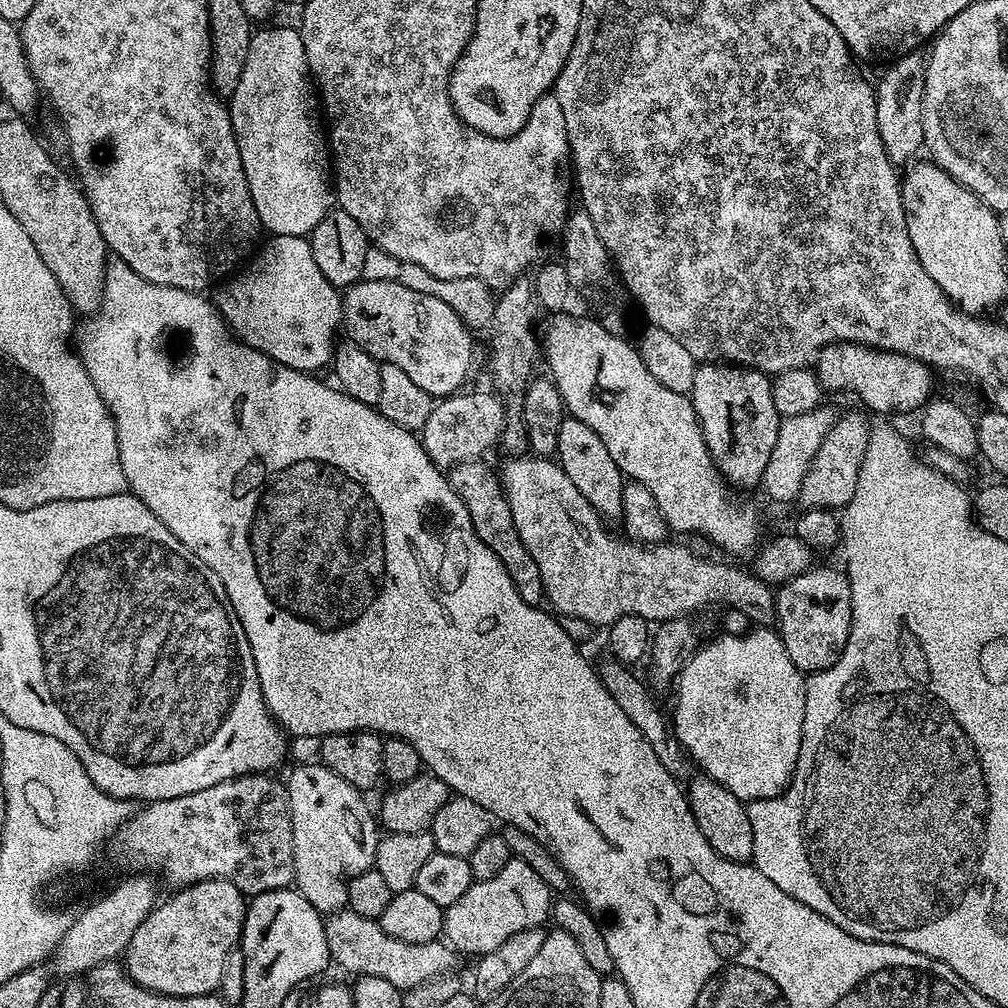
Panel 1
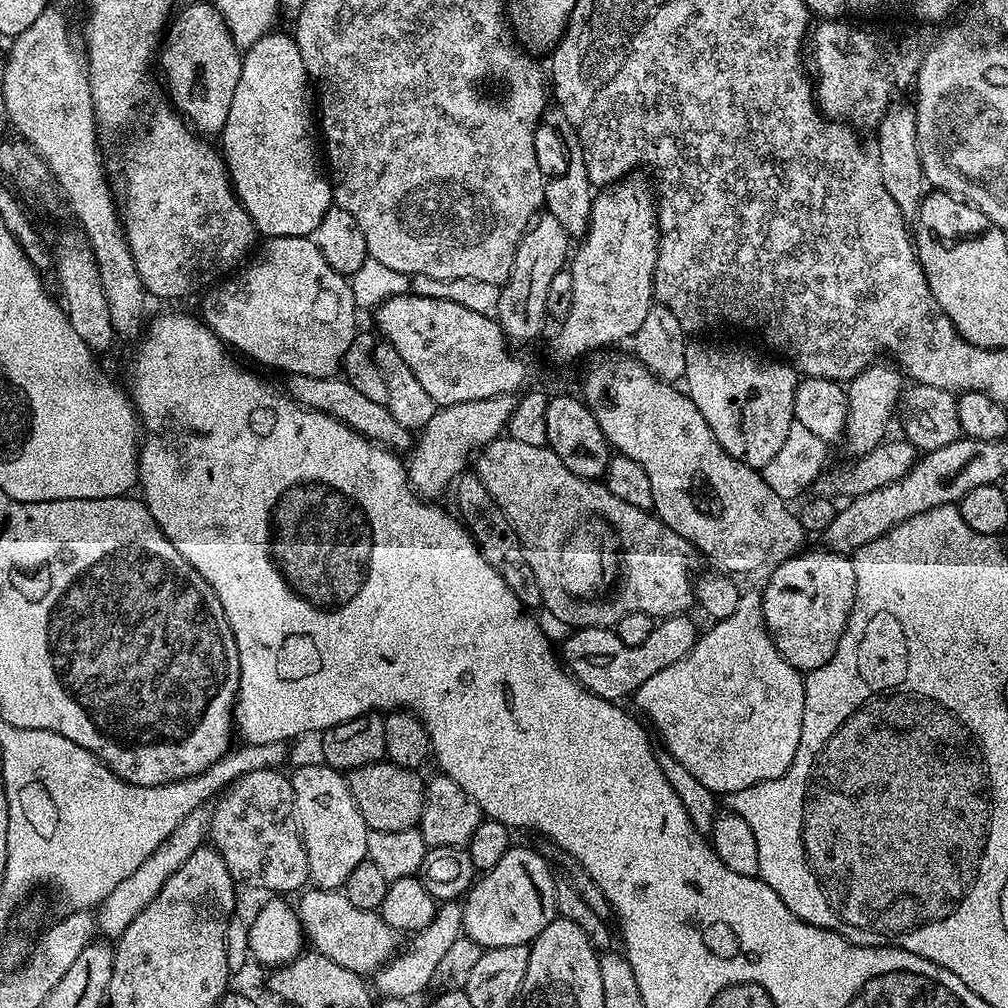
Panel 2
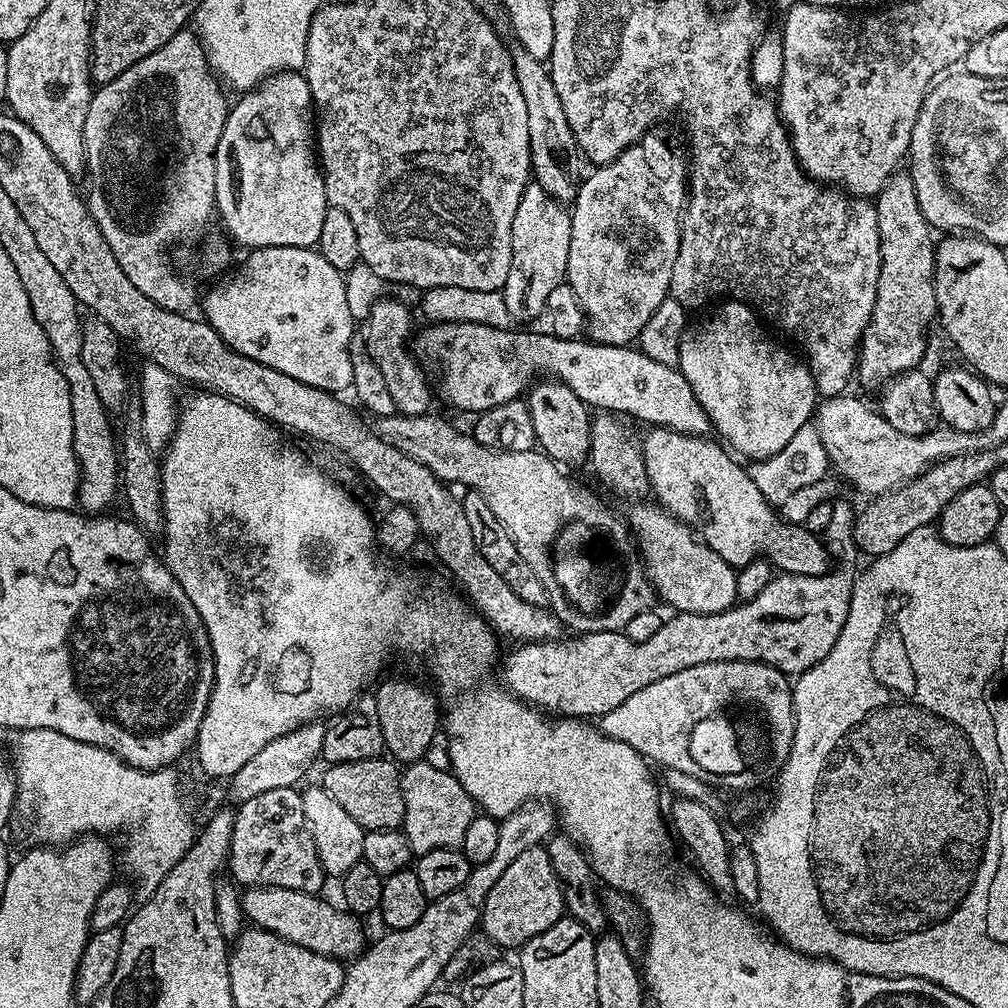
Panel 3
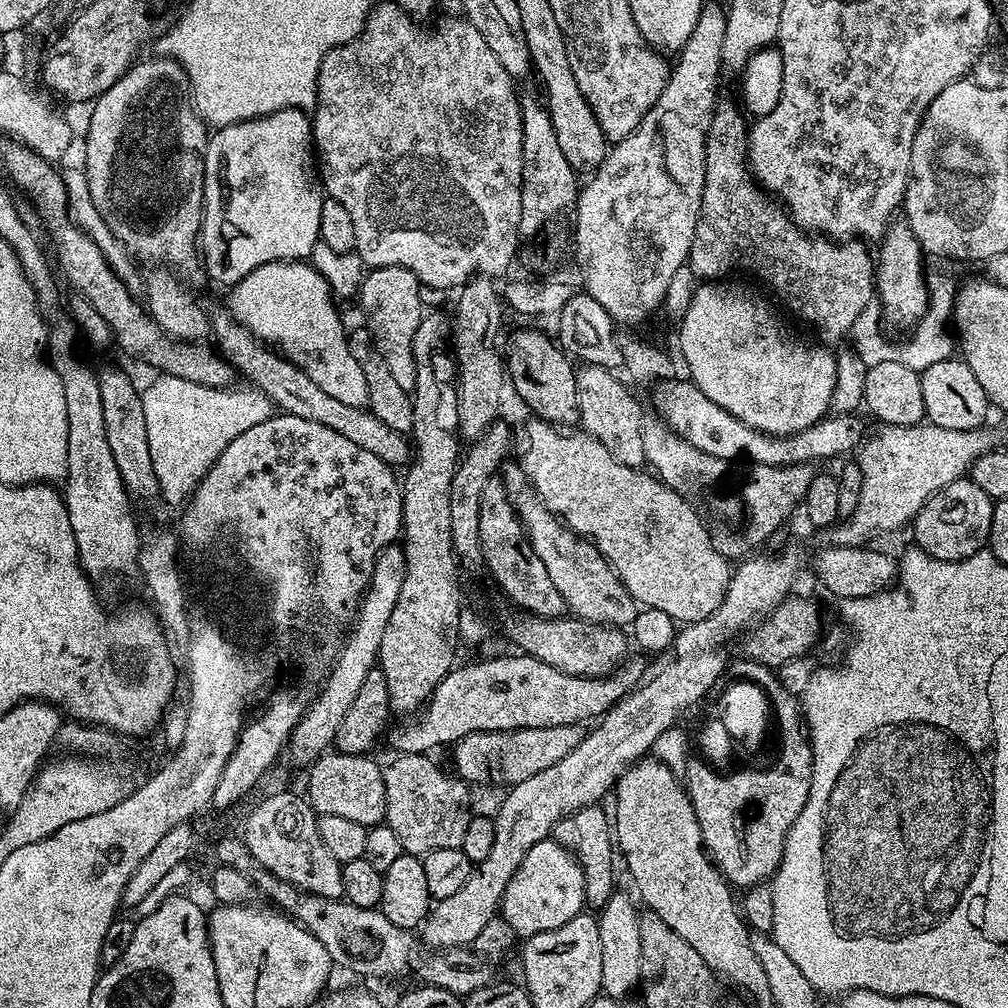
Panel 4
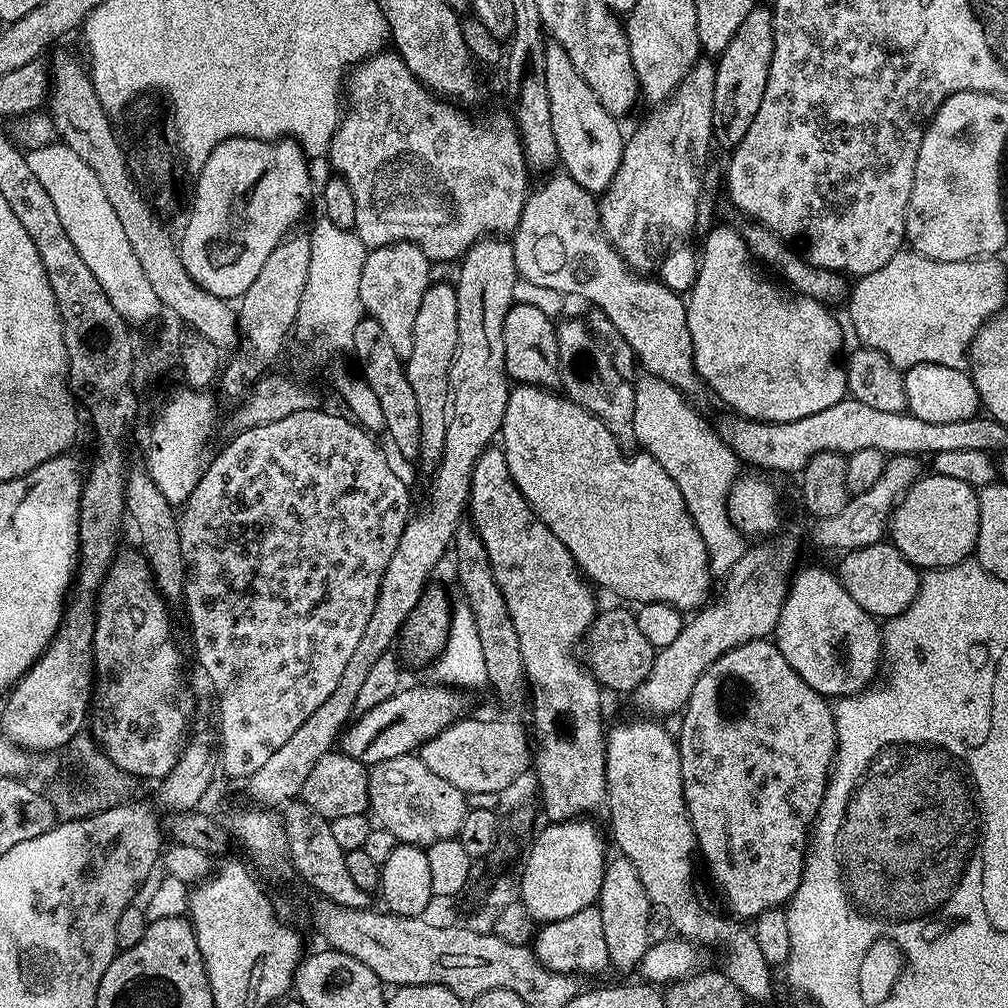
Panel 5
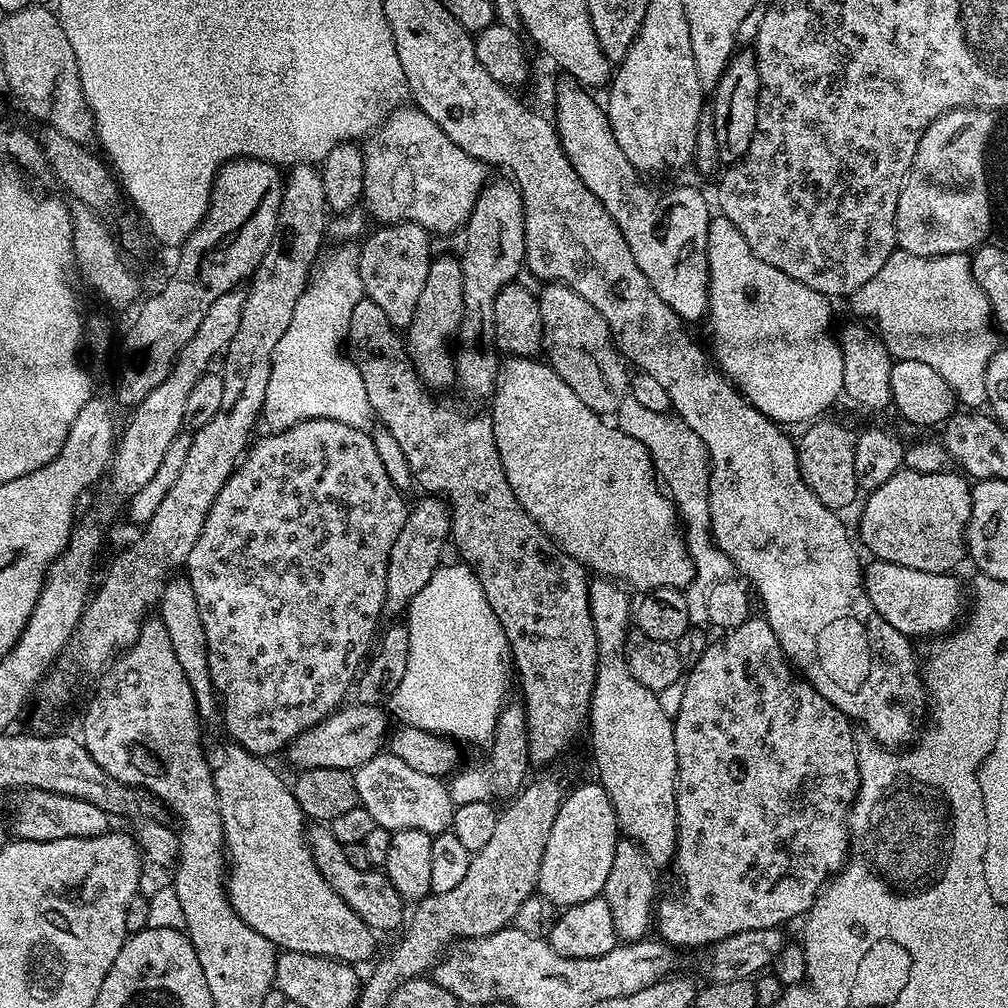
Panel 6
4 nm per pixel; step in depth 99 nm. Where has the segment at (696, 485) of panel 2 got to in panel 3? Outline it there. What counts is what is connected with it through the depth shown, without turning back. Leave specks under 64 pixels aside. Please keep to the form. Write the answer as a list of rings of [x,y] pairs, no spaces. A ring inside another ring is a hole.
[[[652,426],[646,432],[648,433],[645,434],[644,440],[642,436],[642,447],[648,487],[655,503],[702,534],[704,544],[710,546],[710,550],[714,550],[718,558],[722,558],[737,570],[763,558],[773,569],[790,576],[821,576],[823,572],[829,571],[830,552],[826,544],[824,548],[821,537],[808,531],[802,524],[789,524],[779,511],[769,504],[762,490],[754,486],[754,478],[749,469],[743,468],[739,464],[741,461],[734,458],[733,453],[723,443],[703,436],[687,436],[685,432],[675,432],[669,428]]]

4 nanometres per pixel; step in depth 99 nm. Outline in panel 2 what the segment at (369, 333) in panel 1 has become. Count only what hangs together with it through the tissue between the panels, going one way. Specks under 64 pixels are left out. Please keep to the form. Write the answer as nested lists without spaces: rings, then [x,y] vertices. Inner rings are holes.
[[[413,294],[390,298],[375,309],[374,316],[380,327],[379,335],[387,344],[394,346],[398,354],[402,354],[402,362],[414,370],[414,378],[422,382],[426,394],[430,394],[438,406],[474,402],[476,399],[494,398],[504,393],[516,394],[525,387],[523,384],[528,376],[528,368],[518,357],[512,356],[508,349],[510,341],[493,318],[468,310],[455,302]]]

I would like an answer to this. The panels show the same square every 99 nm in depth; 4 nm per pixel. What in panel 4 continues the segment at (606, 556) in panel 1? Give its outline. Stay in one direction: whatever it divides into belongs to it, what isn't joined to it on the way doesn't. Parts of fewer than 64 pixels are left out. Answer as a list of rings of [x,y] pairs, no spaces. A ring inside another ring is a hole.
[[[227,307],[210,316],[210,332],[214,337],[215,347],[221,356],[232,365],[237,373],[245,376],[249,385],[255,386],[269,397],[273,405],[281,413],[298,418],[310,418],[310,422],[322,422],[322,426],[330,426],[338,434],[343,434],[349,442],[362,446],[362,450],[370,450],[370,454],[378,454],[389,466],[407,465],[410,460],[410,440],[400,433],[399,427],[391,428],[382,422],[367,408],[346,406],[346,402],[338,402],[331,394],[326,394],[322,386],[304,373],[302,369],[274,351],[269,345],[259,341],[251,332],[245,330],[235,318],[228,313]],[[524,486],[517,496],[515,493],[514,507],[528,544],[542,560],[550,582],[554,582],[554,590],[562,594],[565,609],[571,615],[595,624],[631,625],[638,611],[636,599],[628,593],[618,574],[608,565],[607,558],[600,555],[592,541],[567,531],[531,487]]]

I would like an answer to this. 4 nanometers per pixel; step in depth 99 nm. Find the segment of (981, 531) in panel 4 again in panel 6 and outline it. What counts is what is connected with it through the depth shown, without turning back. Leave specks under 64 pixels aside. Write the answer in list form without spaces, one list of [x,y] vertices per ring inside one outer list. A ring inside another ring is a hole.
[[[945,470],[934,474],[895,472],[882,486],[867,493],[860,512],[860,536],[877,560],[894,562],[894,566],[910,566],[910,570],[926,570],[930,574],[951,573],[966,556],[966,537],[972,505],[972,484],[959,471]]]

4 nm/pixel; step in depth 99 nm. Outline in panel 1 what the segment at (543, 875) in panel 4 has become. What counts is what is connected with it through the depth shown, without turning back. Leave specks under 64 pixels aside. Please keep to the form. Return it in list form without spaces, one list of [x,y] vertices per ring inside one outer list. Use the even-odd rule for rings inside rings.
[[[514,858],[496,877],[473,882],[458,902],[444,909],[442,936],[457,953],[479,958],[497,950],[512,934],[541,927],[549,919],[553,903],[554,893],[546,882],[526,862]]]

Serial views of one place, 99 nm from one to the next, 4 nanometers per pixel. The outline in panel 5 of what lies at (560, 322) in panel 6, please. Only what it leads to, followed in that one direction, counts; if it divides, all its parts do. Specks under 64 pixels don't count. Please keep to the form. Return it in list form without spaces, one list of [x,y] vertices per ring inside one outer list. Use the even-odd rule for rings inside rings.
[[[583,319],[564,320],[556,324],[560,382],[569,400],[590,410],[621,442],[631,441],[634,422],[634,384],[614,370],[605,345],[593,335]]]

